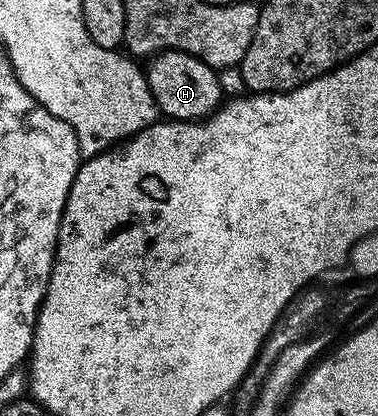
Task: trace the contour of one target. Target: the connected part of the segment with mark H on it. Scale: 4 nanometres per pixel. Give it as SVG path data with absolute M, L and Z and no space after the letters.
M160 51L146 64L147 84L155 98L155 106L167 119L198 121L206 119L224 102L223 87L216 68L184 51Z

